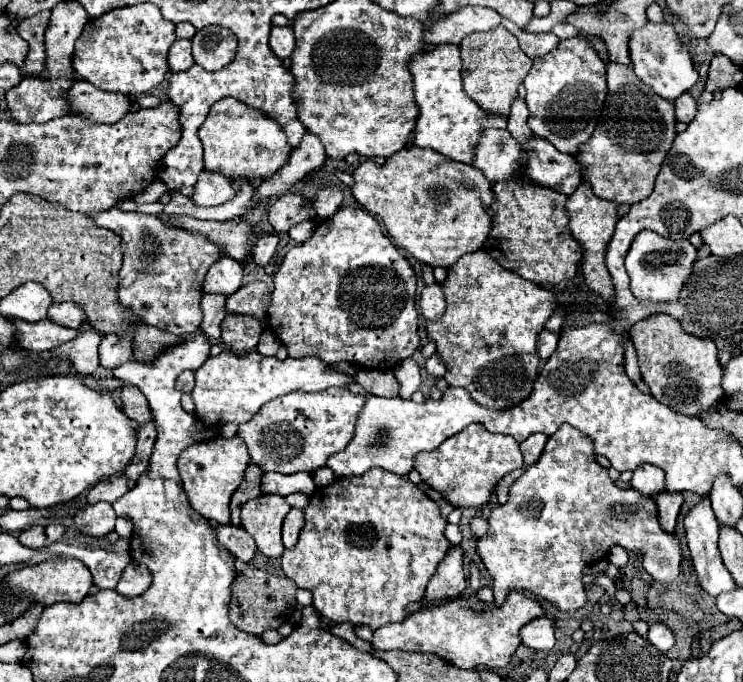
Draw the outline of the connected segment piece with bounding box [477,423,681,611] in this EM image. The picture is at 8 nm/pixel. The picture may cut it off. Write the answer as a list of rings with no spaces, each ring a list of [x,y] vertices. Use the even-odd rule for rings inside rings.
[[[569,423],[561,425],[559,431],[549,437],[539,461],[529,465],[511,485],[507,503],[495,507],[487,521],[489,531],[477,541],[477,553],[493,577],[493,591],[497,599],[501,593],[529,591],[547,599],[559,611],[577,611],[587,603],[585,585],[581,581],[583,567],[601,561],[613,545],[621,545],[627,551],[643,551],[643,567],[659,583],[671,583],[679,575],[681,547],[675,535],[659,529],[655,501],[651,497],[641,497],[633,489],[617,487],[609,479],[607,469],[597,463],[593,441]]]

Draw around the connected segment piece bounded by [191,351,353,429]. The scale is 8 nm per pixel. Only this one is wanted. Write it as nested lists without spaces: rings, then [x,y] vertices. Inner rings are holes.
[[[223,351],[217,357],[209,357],[197,371],[195,371],[195,389],[191,391],[193,401],[195,401],[195,417],[197,421],[205,423],[207,427],[213,429],[221,429],[225,423],[245,423],[249,421],[263,403],[267,403],[269,399],[281,397],[285,393],[291,391],[323,391],[327,387],[347,387],[353,381],[353,377],[331,371],[329,365],[325,365],[323,361],[319,361],[317,357],[303,357],[303,359],[293,359],[287,357],[285,361],[279,361],[277,357],[265,357],[259,351],[249,351],[249,353],[231,353],[231,351]]]

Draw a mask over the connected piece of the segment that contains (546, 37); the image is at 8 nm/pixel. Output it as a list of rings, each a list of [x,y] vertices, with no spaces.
[[[505,19],[501,23],[503,23],[503,27],[507,27],[519,39],[521,49],[531,59],[537,59],[541,55],[547,55],[549,51],[553,51],[559,45],[559,37],[555,33],[525,33],[525,31],[517,29],[513,23],[509,23]]]

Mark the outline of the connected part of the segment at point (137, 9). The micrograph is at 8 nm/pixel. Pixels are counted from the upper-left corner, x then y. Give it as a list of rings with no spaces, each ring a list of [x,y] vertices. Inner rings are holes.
[[[139,3],[135,7],[119,7],[85,25],[75,43],[73,69],[97,89],[123,95],[143,95],[165,79],[169,71],[167,51],[173,41],[175,25],[163,19],[155,5]]]

